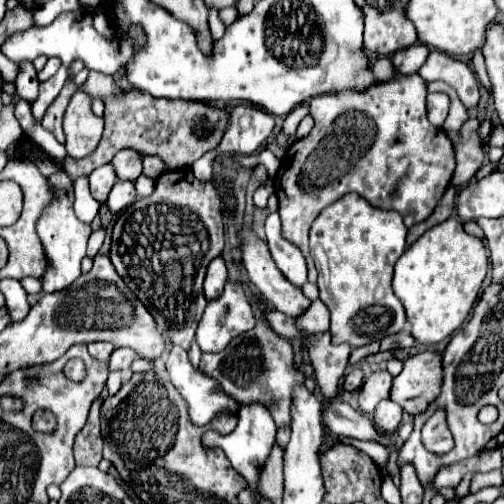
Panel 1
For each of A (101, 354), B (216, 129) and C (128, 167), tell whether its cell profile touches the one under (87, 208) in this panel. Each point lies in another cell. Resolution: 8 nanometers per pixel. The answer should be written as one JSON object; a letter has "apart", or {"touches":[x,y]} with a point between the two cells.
{"A":"apart","B":{"touches":[81,177]},"C":"apart"}

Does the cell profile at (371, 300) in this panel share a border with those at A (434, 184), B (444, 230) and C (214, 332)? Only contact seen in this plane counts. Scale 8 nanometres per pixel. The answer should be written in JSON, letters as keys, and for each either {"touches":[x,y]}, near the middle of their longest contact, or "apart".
{"A":{"touches":[333,202]},"B":{"touches":[393,291]},"C":"apart"}

